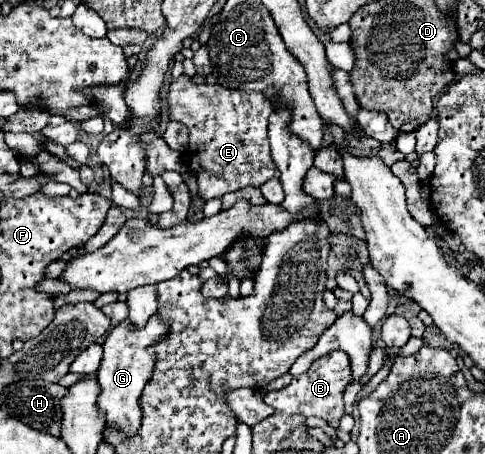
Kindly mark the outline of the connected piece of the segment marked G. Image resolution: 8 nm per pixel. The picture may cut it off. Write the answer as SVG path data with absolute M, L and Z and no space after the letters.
M156 313L150 317L146 327L138 331L132 327L132 323L128 323L128 319L118 323L104 341L104 359L96 373L102 387L102 393L98 397L98 407L104 409L108 425L118 427L122 433L132 435L140 427L142 411L138 407L138 399L146 381L152 377L152 371L154 371L154 363L156 363L154 345L164 341L168 333L170 333L168 323Z

